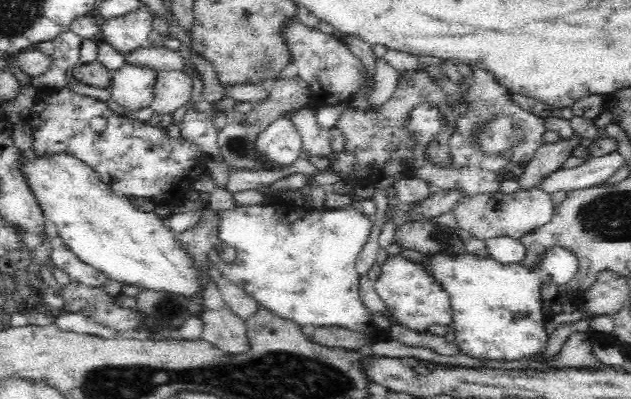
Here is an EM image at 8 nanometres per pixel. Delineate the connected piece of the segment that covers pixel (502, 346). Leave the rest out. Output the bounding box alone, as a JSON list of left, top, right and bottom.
[426,246,580,360]

